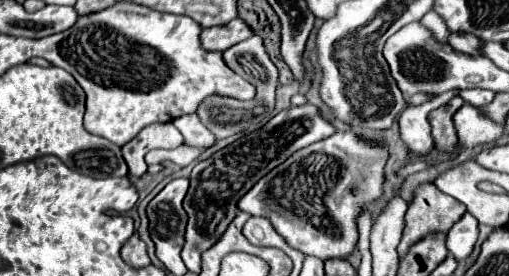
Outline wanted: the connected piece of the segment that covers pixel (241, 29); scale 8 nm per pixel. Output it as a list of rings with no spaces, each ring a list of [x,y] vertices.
[[[233,19],[227,25],[203,29],[201,43],[207,51],[225,51],[253,35],[253,29],[243,19]]]

